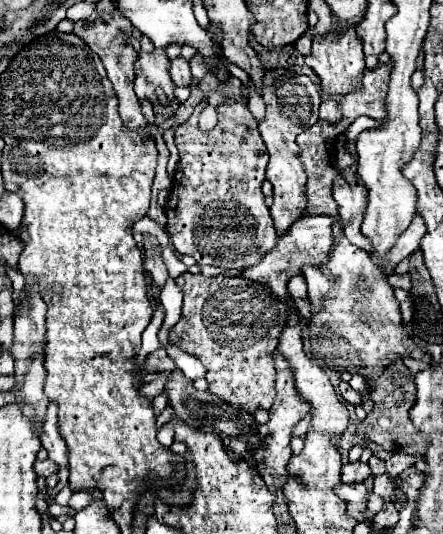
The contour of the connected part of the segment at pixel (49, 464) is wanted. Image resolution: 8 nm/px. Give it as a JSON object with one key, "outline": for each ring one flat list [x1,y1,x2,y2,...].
{"outline":[[46,459,46,461,36,461,34,463,34,471,38,473,38,475,42,475,42,477,48,477,48,475,54,475,54,473,58,473,58,465,54,463,54,461,50,461,50,459]]}

